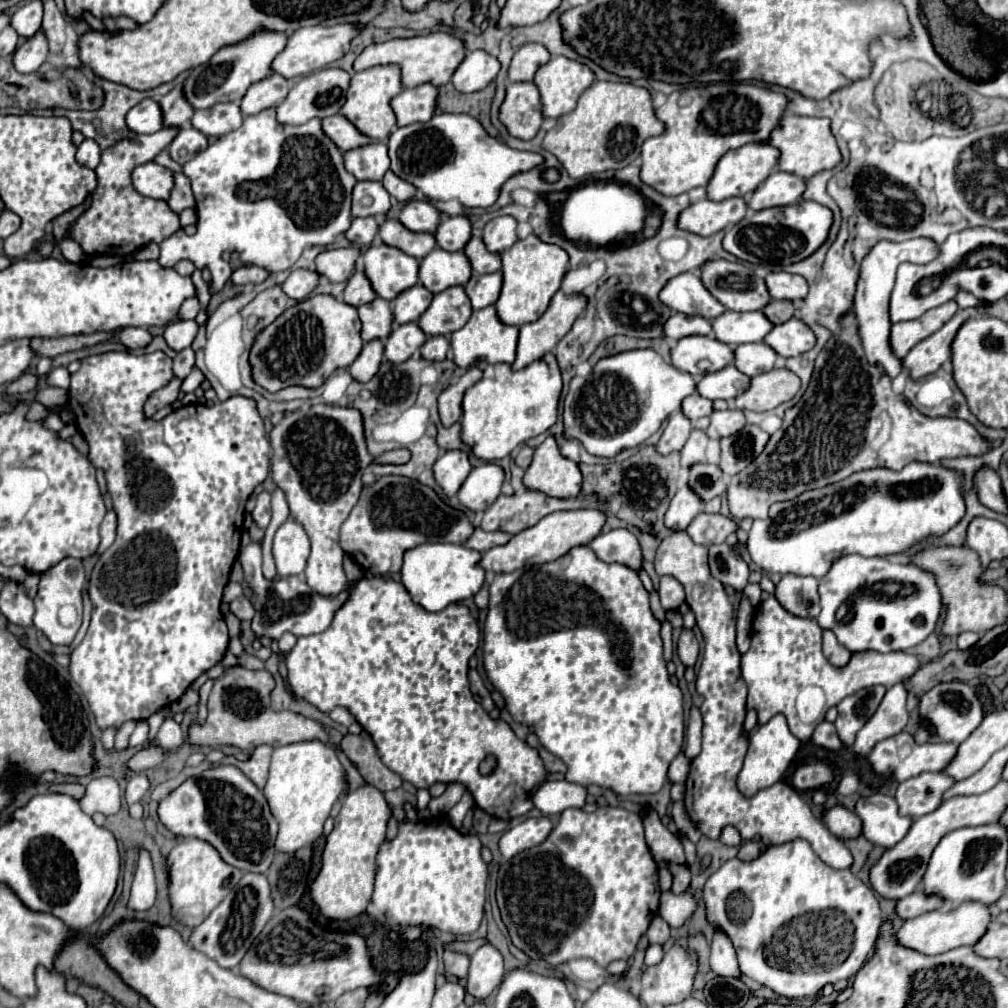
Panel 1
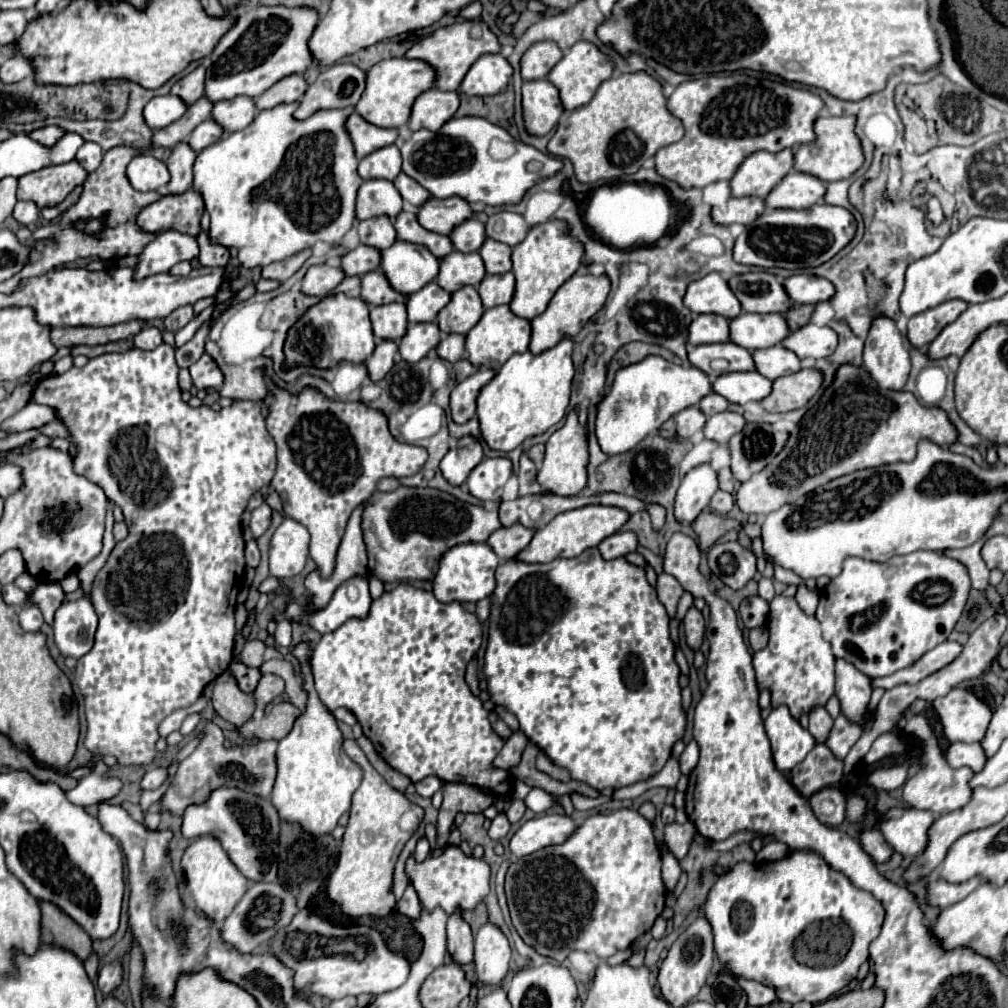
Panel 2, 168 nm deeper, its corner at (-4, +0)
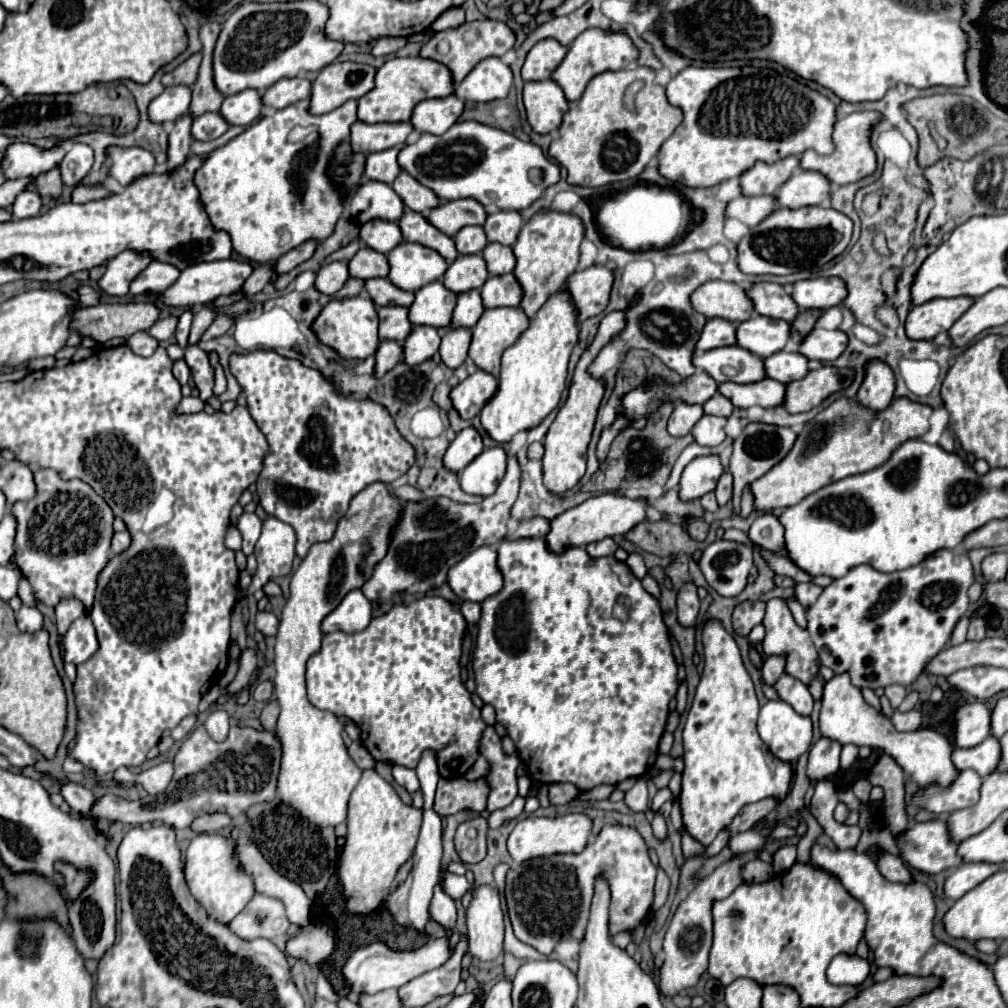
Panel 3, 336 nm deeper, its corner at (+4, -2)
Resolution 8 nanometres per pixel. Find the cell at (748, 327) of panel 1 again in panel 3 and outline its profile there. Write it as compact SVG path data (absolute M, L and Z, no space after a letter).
M753 316L737 326L737 344L761 358L767 358L785 348L789 334L789 322L767 316Z

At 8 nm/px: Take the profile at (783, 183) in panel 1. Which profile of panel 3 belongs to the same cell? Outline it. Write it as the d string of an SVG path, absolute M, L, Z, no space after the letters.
M797 170L777 192L777 202L785 208L803 208L823 204L831 196L829 180L819 172Z

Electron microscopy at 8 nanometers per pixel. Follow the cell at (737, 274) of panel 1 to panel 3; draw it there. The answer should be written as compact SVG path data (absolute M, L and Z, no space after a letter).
M759 282L749 288L749 296L755 302L755 312L763 316L781 318L793 324L799 314L799 306L795 304L793 296L787 292L785 286L771 284L771 282Z

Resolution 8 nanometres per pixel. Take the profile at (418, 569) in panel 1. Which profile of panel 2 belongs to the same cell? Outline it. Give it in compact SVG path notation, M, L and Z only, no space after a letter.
M463 542L459 546L453 546L451 550L443 552L443 558L439 558L439 572L431 580L433 594L439 602L479 602L481 598L489 596L495 588L495 568L499 566L497 554L487 544L475 544L475 542Z

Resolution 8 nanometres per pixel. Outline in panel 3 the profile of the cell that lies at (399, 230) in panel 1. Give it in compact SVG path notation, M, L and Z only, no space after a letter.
M407 210L403 214L403 218L399 220L399 226L401 226L403 238L407 242L417 242L417 244L423 244L427 248L433 248L447 262L451 262L451 260L455 260L459 256L453 238L447 236L447 234L443 234L443 232L439 232L423 214Z

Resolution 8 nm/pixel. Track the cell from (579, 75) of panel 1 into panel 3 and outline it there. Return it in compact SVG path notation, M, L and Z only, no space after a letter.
M589 28L583 34L579 34L575 42L569 46L565 60L553 72L553 80L563 88L565 98L569 102L577 102L591 78L595 78L605 70L623 70L627 66L633 66L637 58L639 58L639 50L635 48L633 40L625 32L607 32L601 28Z

